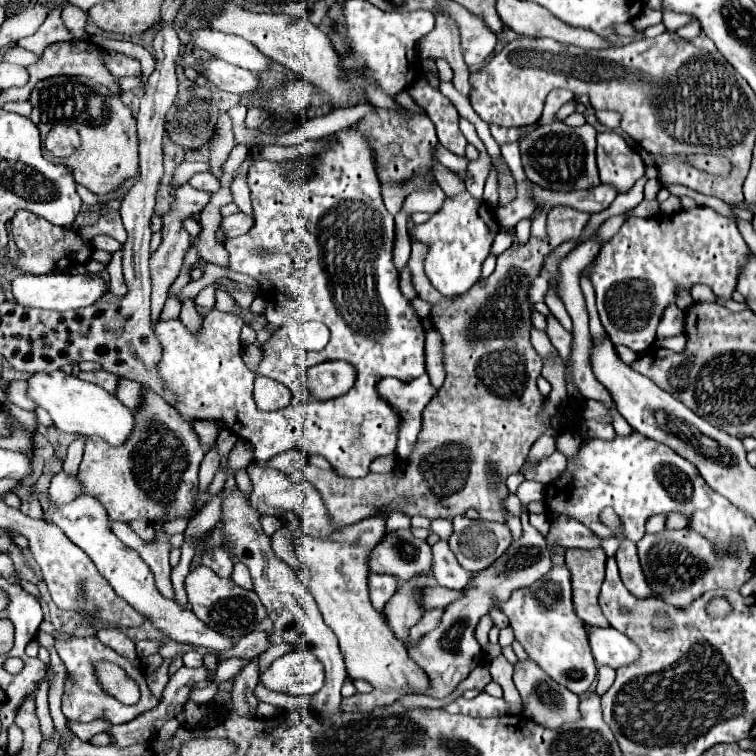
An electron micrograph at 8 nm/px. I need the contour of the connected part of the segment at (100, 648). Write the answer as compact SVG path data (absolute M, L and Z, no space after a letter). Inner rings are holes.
M88 636L88 638L70 638L70 640L58 640L56 642L56 652L58 656L62 658L62 662L66 664L66 668L70 670L72 674L72 682L66 684L66 696L62 700L62 712L68 720L96 720L100 716L108 718L112 724L124 724L132 718L136 718L138 714L154 708L158 704L158 700L150 694L148 686L146 686L146 680L144 680L144 672L140 670L140 666L132 666L126 658L122 658L120 654L116 654L112 648L104 646L96 636ZM102 660L108 660L108 662L114 662L118 664L140 688L140 700L134 704L134 706L126 706L122 702L118 702L114 696L110 696L98 682L98 676L96 676L96 664L102 662Z

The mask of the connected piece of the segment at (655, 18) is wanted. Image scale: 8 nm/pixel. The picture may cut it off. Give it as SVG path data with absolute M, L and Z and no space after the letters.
M644 8L644 10L632 20L632 24L634 24L638 30L646 30L648 26L658 24L658 22L662 22L662 12L660 12L660 10L650 10L650 8Z

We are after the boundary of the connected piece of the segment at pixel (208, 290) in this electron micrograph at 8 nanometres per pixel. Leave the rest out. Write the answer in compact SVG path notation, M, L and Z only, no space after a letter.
M206 286L198 296L196 296L196 304L202 308L214 308L214 286Z

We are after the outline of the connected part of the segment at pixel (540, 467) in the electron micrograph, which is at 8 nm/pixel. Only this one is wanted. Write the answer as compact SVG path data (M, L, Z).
M556 448L550 456L538 460L536 464L524 464L522 474L526 480L536 480L536 482L548 484L554 478L558 478L564 468L566 468L566 456Z

